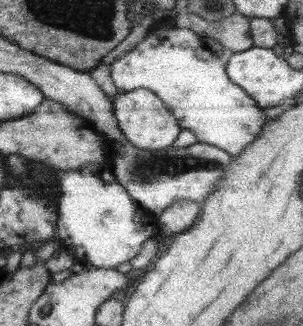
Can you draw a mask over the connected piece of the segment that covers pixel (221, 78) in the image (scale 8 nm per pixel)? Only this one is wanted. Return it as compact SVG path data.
M172 18L160 19L152 24L150 30L141 42L134 48L114 60L110 66L110 78L114 86L120 90L130 91L138 89L151 90L162 99L165 106L176 116L180 129L190 130L198 142L218 146L231 157L238 157L246 145L252 143L262 131L269 118L266 117L257 103L242 87L234 84L225 69L225 59L219 57L206 45L202 34L198 34L186 27L178 28L172 23Z

